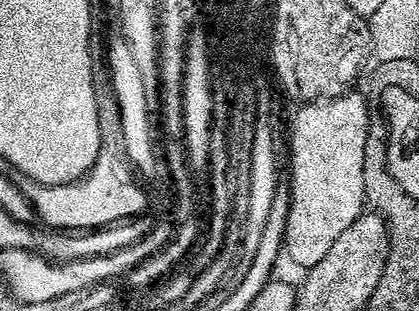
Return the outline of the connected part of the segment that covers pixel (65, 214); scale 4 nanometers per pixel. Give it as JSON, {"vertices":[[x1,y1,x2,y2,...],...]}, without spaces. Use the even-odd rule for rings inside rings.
{"vertices":[[103,161,95,164,82,179,73,183,43,186,33,180,23,177,17,186,31,203,34,218,45,228,50,229,102,229,120,221,130,220,140,204,143,195,133,189,133,185,117,185,115,175,111,175,111,167,103,167],[81,227,81,228,75,228]]}

